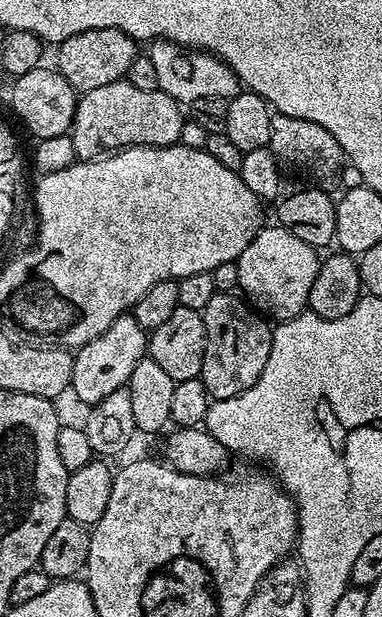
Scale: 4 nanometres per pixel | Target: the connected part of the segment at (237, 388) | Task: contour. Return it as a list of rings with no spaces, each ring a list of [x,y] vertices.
[[[217,292],[202,311],[206,324],[206,356],[202,360],[200,379],[206,384],[206,392],[212,400],[226,400],[244,394],[246,388],[262,376],[262,368],[266,368],[266,360],[270,360],[273,327],[243,297],[236,296],[232,292]]]

